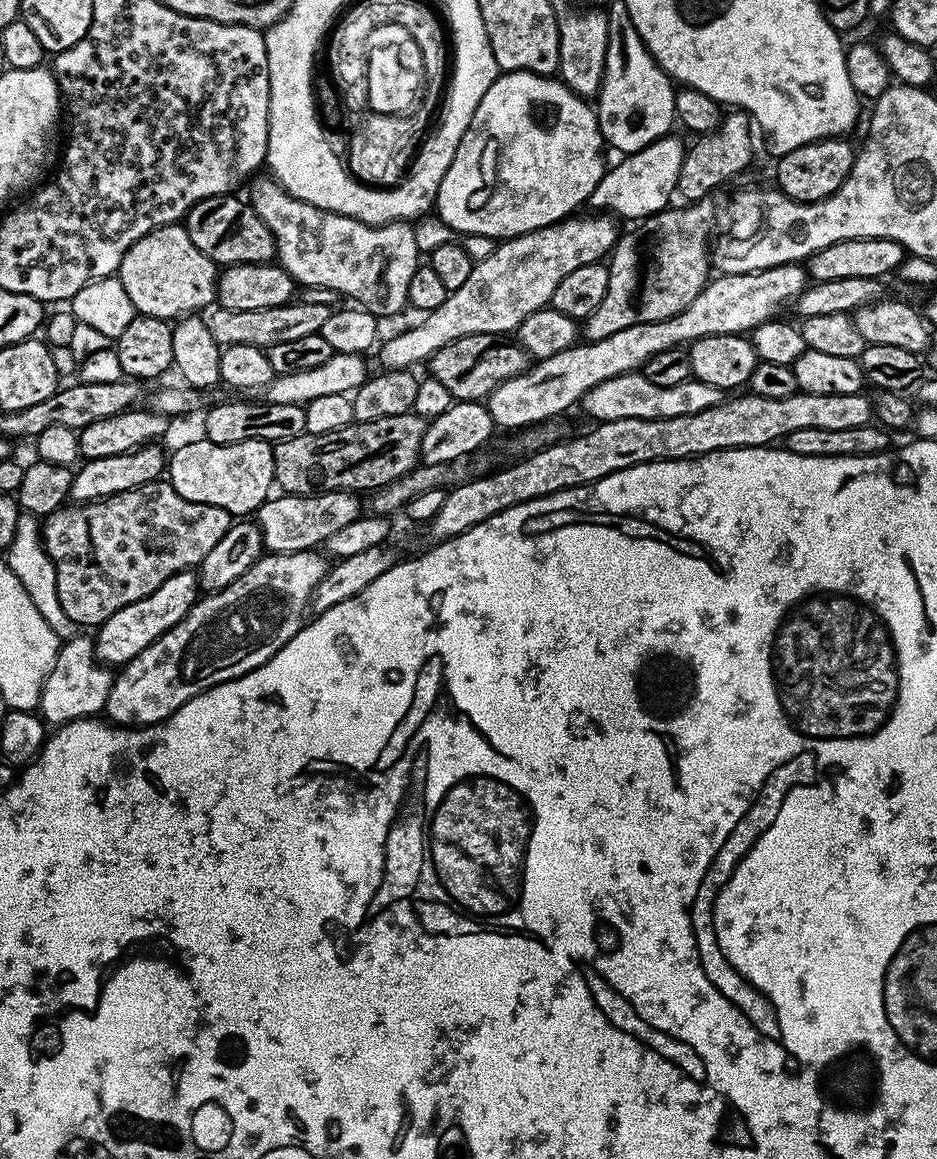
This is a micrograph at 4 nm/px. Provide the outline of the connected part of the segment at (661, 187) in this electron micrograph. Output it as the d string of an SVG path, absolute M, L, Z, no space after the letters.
M667 134L644 149L625 155L617 168L609 167L594 190L591 207L621 221L635 222L643 222L655 212L662 212L669 207L673 203L672 196L677 195L678 174L686 155L685 141L680 141L674 135Z

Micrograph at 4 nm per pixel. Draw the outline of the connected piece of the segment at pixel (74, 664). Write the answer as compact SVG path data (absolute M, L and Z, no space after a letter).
M77 634L61 643L60 653L57 654L54 666L42 686L39 715L52 726L95 717L103 713L113 679L113 673L96 658L93 637Z

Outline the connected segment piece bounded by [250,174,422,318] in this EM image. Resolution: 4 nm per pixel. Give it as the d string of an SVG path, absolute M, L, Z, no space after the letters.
M263 175L251 181L250 203L258 218L266 222L270 234L274 234L275 259L297 285L338 290L342 298L349 296L349 301L373 312L377 318L396 316L409 307L410 277L422 260L411 223L394 220L390 224L367 224L322 210L291 196L271 175Z

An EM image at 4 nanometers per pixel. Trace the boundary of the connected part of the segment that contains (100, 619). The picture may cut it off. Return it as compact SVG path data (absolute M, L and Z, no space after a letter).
M167 482L143 484L130 489L129 492L105 496L103 500L92 500L89 504L76 502L71 506L73 508L62 506L57 512L52 512L43 517L42 539L46 554L56 567L58 602L62 602L62 610L66 610L66 618L70 618L77 626L104 624L106 618L110 618L110 614L118 614L118 610L122 610L122 606L130 606L130 602L138 602L138 598L146 598L146 594L154 594L154 590L158 590L158 586L162 586L162 582L166 582L166 578L170 578L179 572L195 569L202 562L202 558L206 558L206 554L210 554L210 550L214 550L214 546L218 546L218 542L222 542L222 534L226 534L226 530L232 527L234 523L234 518L226 510L222 510L218 506L206 506L198 502L190 502L186 498L182 498L182 494L178 494L178 490L174 490L174 486Z

